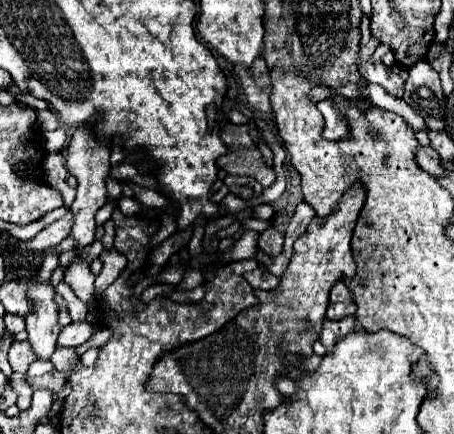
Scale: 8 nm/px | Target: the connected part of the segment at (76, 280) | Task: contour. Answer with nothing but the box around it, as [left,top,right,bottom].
[64,260,94,302]

